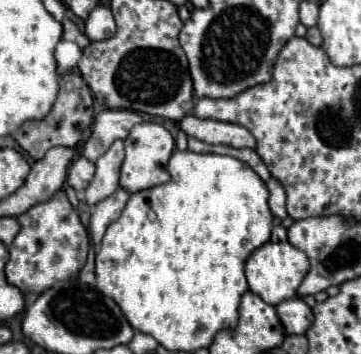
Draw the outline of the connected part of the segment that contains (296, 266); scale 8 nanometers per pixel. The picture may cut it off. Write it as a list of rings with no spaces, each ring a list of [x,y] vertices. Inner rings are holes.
[[[266,242],[264,246],[256,248],[246,260],[246,278],[254,294],[258,294],[268,304],[278,306],[280,302],[296,296],[296,290],[304,280],[308,268],[310,268],[310,262],[306,254],[296,246],[292,246],[290,242]]]

